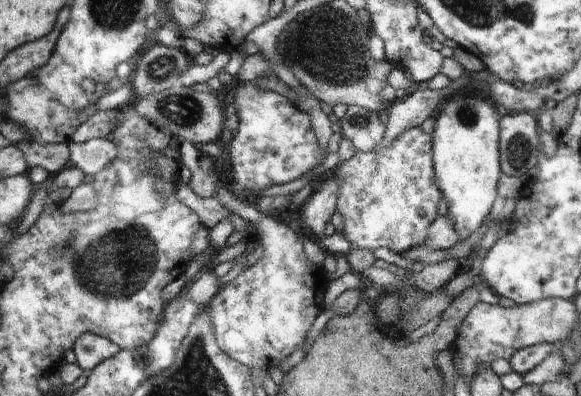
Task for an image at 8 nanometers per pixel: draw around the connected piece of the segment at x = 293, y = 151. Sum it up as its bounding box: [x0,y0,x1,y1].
[229,82,327,194]

